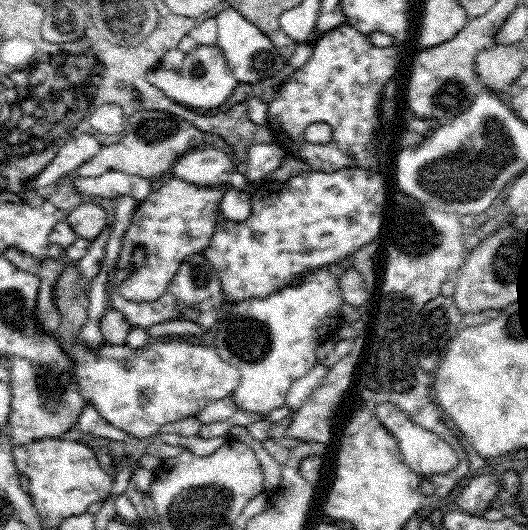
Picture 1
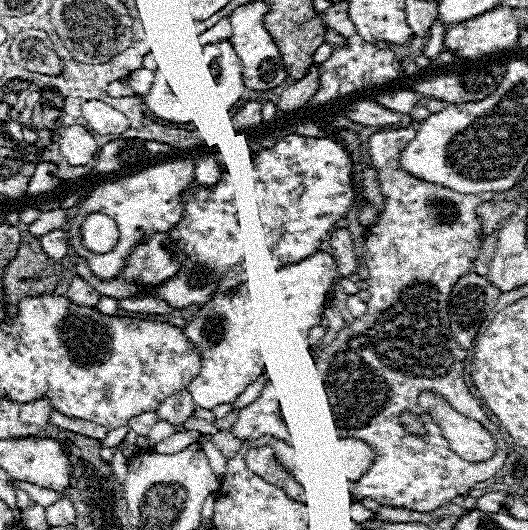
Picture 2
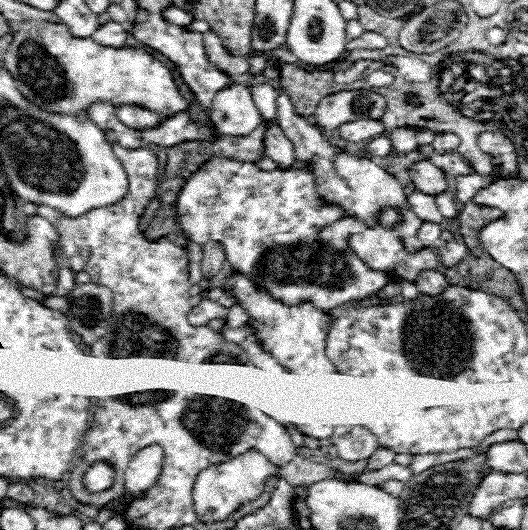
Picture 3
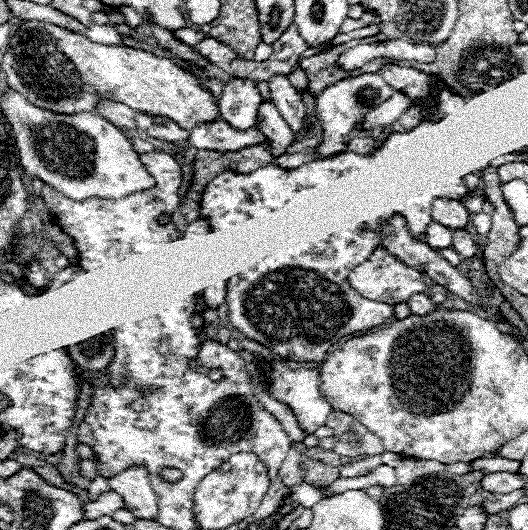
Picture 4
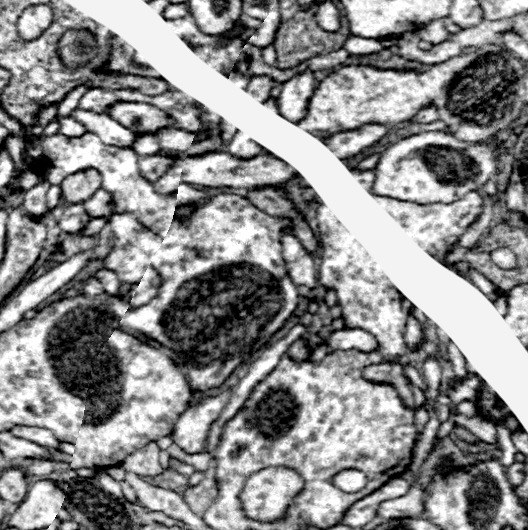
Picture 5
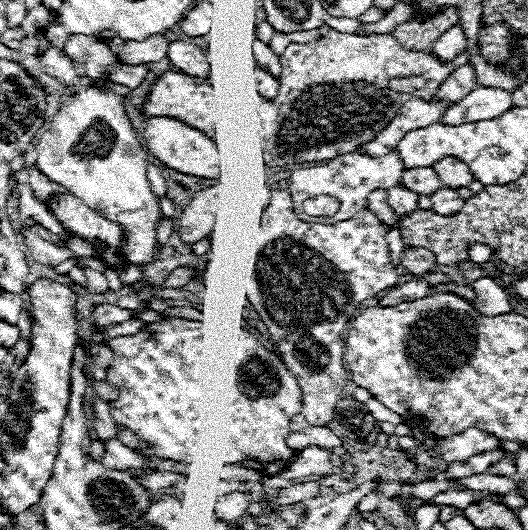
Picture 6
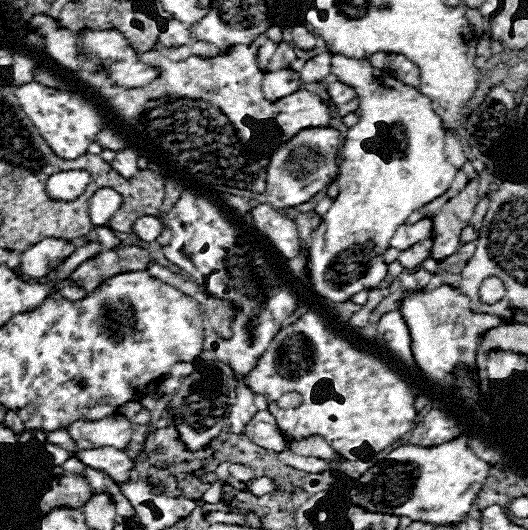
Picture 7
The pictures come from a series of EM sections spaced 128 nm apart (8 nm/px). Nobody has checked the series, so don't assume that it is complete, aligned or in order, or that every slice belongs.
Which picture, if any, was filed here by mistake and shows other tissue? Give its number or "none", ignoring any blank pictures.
none

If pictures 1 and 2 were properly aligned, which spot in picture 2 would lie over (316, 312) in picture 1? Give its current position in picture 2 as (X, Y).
(317, 287)

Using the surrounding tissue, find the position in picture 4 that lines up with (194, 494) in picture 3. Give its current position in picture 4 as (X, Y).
(190, 507)

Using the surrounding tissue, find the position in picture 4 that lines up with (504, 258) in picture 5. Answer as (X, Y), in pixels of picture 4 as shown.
(26, 244)

